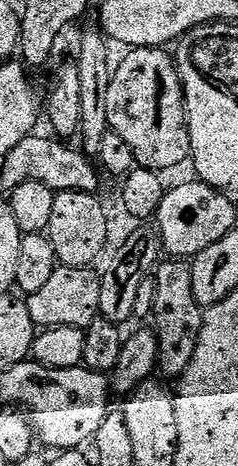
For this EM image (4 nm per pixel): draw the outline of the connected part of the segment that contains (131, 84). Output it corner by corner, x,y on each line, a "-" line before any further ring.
164,48
129,49
126,57
116,62
111,87
107,87
107,119
115,135
125,140
135,151
138,166
154,171
173,169
190,160
189,122
185,120
185,90
181,88
181,77
177,74
177,63

